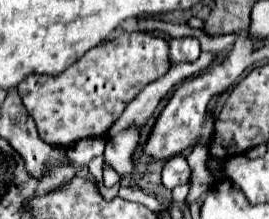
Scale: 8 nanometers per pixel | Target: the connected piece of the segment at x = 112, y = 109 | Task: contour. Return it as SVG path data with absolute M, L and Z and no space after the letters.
M121 30L109 42L91 48L59 76L27 76L19 84L19 96L35 120L41 140L69 148L83 138L101 138L119 120L127 104L153 80L169 70L167 40L149 32Z

